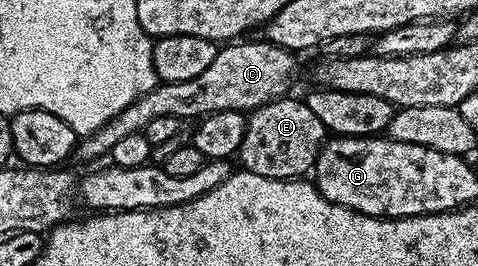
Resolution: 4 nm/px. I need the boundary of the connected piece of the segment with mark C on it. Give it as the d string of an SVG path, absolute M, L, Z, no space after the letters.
M232 40L221 45L214 56L214 64L210 64L199 76L194 76L194 80L160 82L149 94L143 94L136 102L123 107L119 111L120 118L112 118L105 126L98 127L92 138L79 139L74 151L75 157L80 157L84 162L92 162L103 154L105 157L118 140L136 131L143 131L144 126L154 120L154 116L198 120L205 114L227 110L251 112L267 102L285 97L289 93L292 73L296 70L296 62L292 59L295 58L293 51L283 50L267 40L244 41Z

